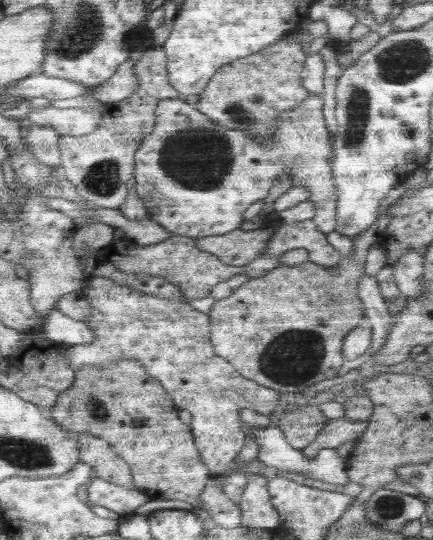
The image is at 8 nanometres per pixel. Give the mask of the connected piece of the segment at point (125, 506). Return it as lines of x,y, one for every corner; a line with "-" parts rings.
98,477
86,488
84,496
89,505
107,507
121,518
134,515
136,509
149,500
143,491
131,490

